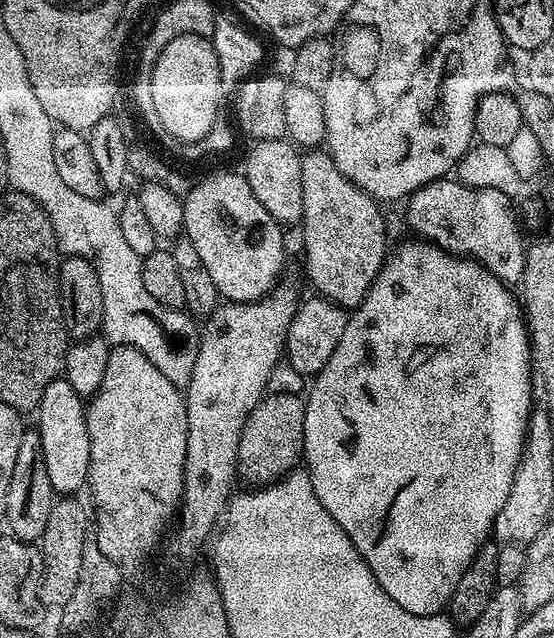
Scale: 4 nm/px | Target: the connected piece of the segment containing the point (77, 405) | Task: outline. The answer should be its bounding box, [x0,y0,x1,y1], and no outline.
[38,379,90,495]

